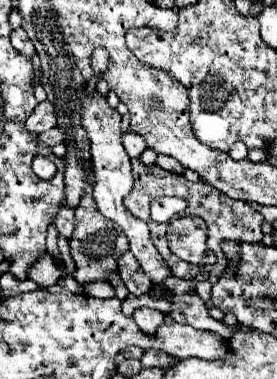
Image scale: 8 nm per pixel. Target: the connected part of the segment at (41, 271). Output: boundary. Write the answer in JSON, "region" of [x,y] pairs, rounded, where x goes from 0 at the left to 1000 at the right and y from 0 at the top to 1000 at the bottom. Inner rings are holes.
{"region":[[[162,665],[162,670],[148,670],[148,681],[134,681],[119,707],[105,707],[97,734],[134,744],[148,760],[177,760],[177,755],[206,749],[206,739],[220,734],[213,691],[177,665]]]}

